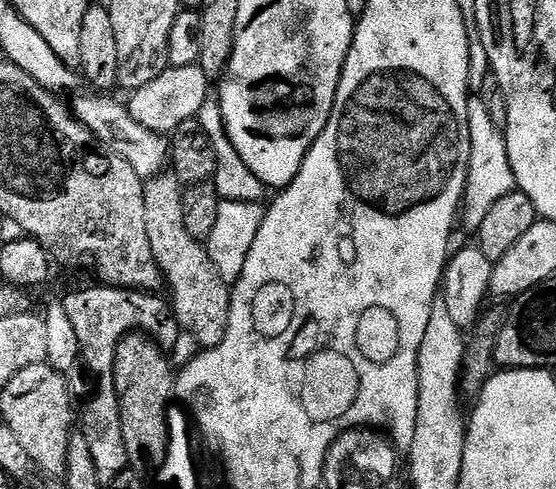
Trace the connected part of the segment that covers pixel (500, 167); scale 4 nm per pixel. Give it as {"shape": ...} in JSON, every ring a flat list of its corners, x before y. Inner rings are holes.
{"shape":[[480,100,470,101,469,129,467,131,467,173,465,175,465,193,463,209,459,214,460,225,465,225,469,232,476,232,483,224,484,217,492,205,502,196,518,189,517,177,509,163,509,153,505,135,491,120,489,109]]}

